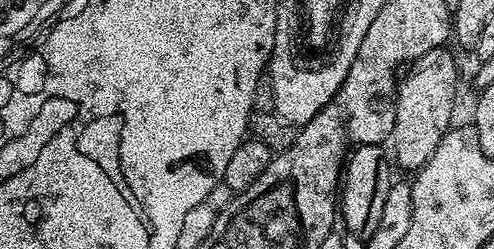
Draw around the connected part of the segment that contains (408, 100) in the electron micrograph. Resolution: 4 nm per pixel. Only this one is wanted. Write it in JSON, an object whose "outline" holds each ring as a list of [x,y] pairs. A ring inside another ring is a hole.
{"outline":[[[447,47],[435,48],[422,54],[422,58],[413,60],[396,90],[396,117],[390,137],[391,155],[395,167],[405,168],[409,174],[415,174],[422,166],[426,166],[430,154],[438,150],[438,142],[442,142],[454,124],[452,111],[456,108],[456,79],[460,72],[456,69],[455,58],[448,51]]]}

